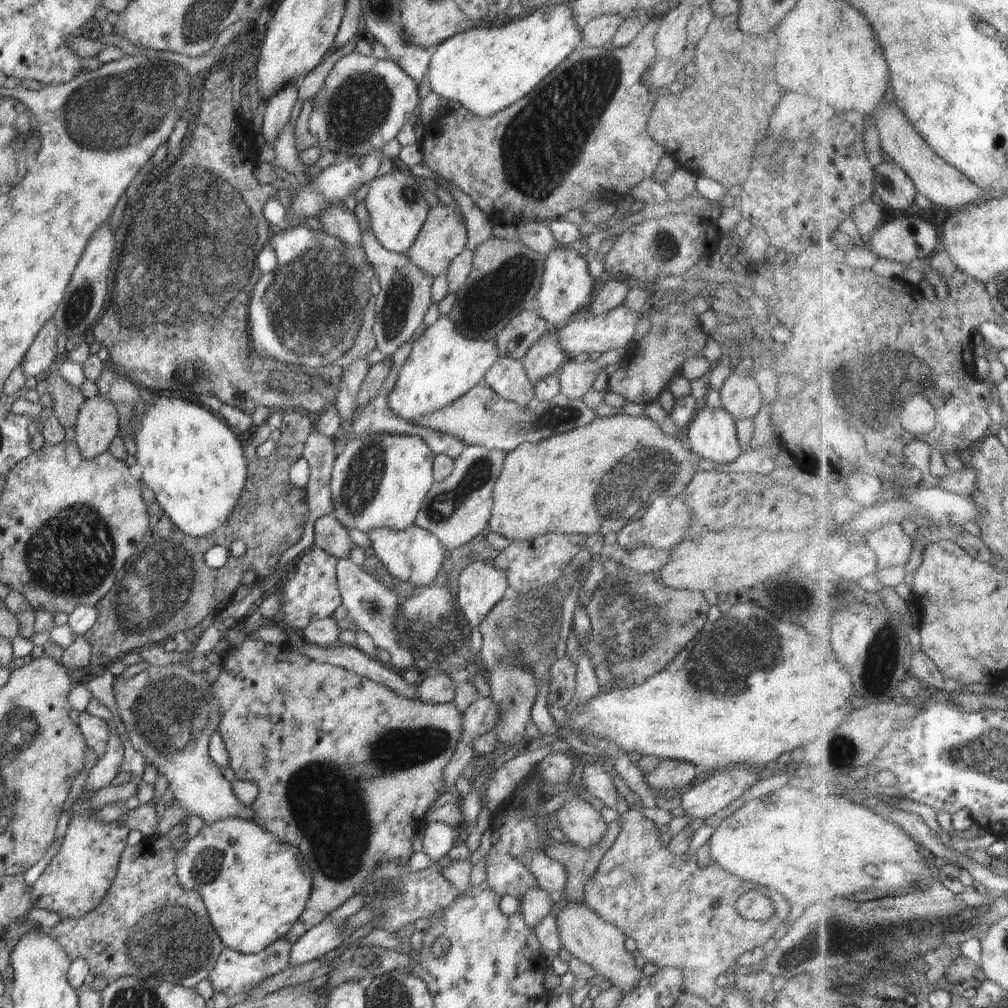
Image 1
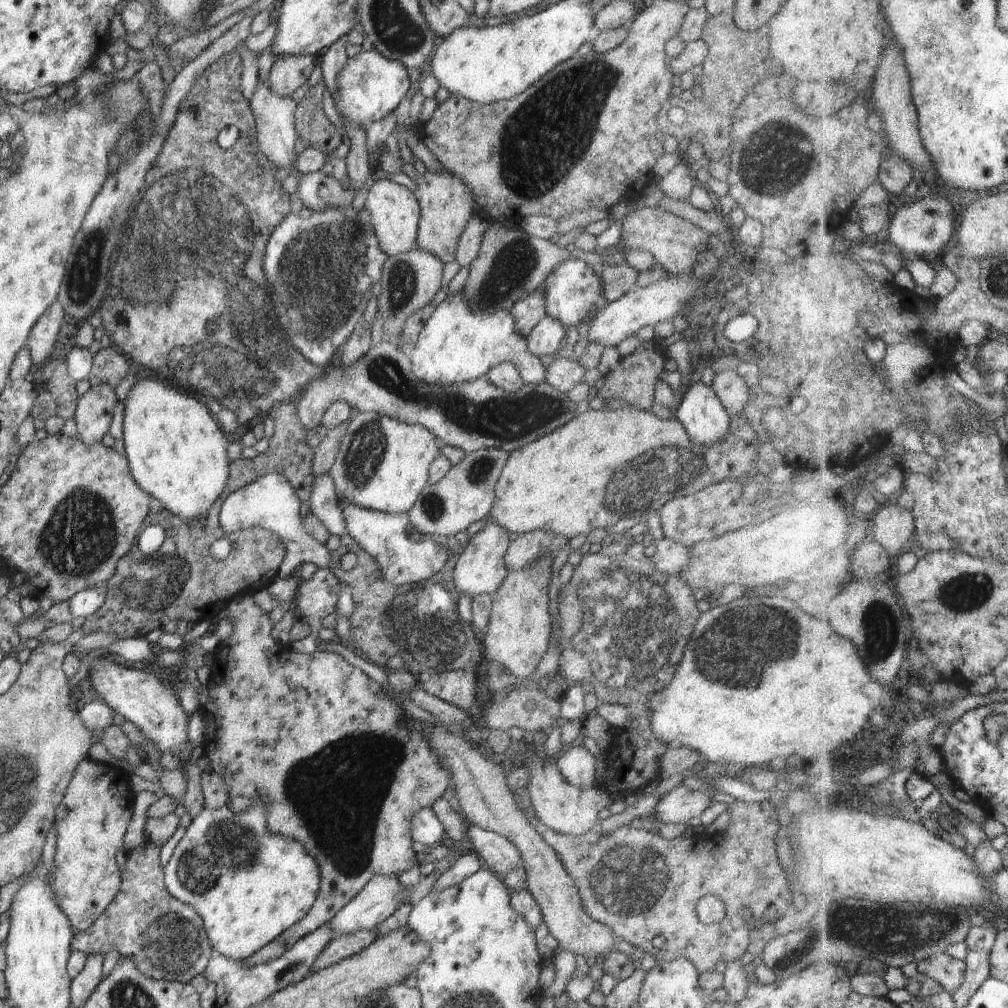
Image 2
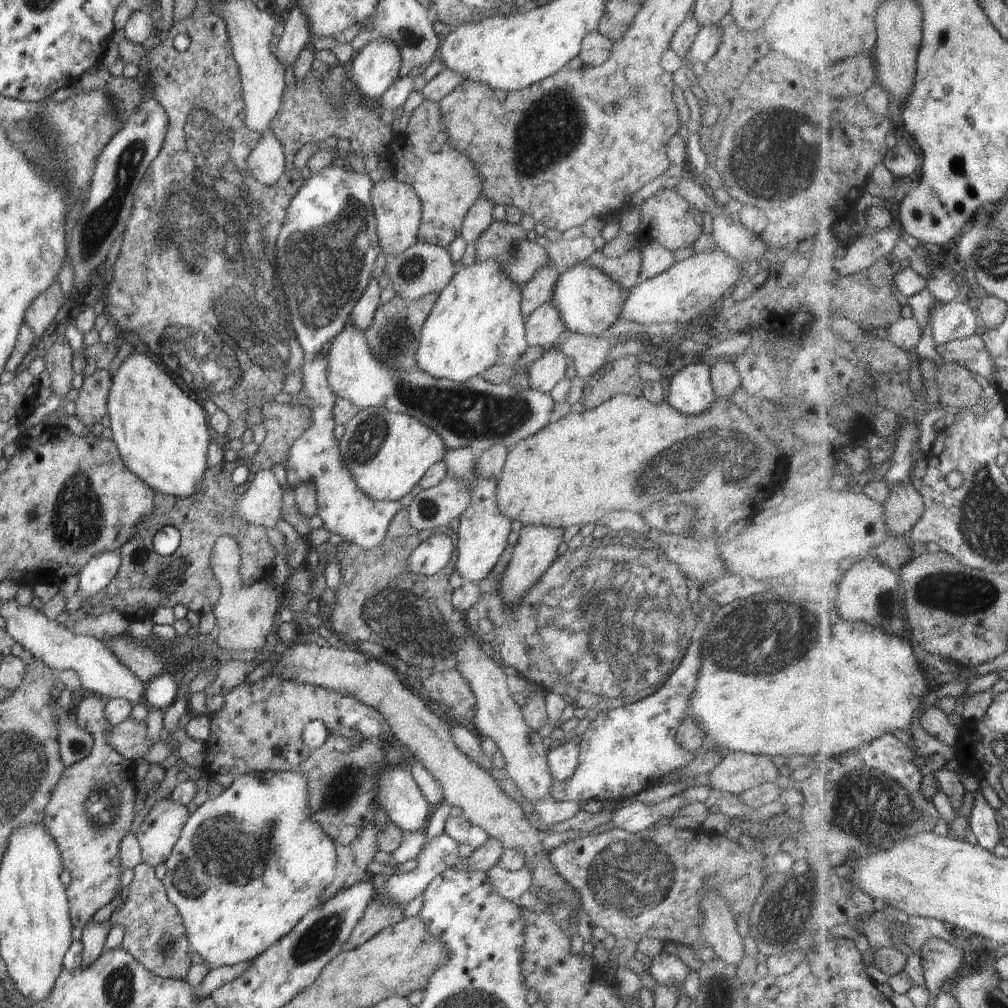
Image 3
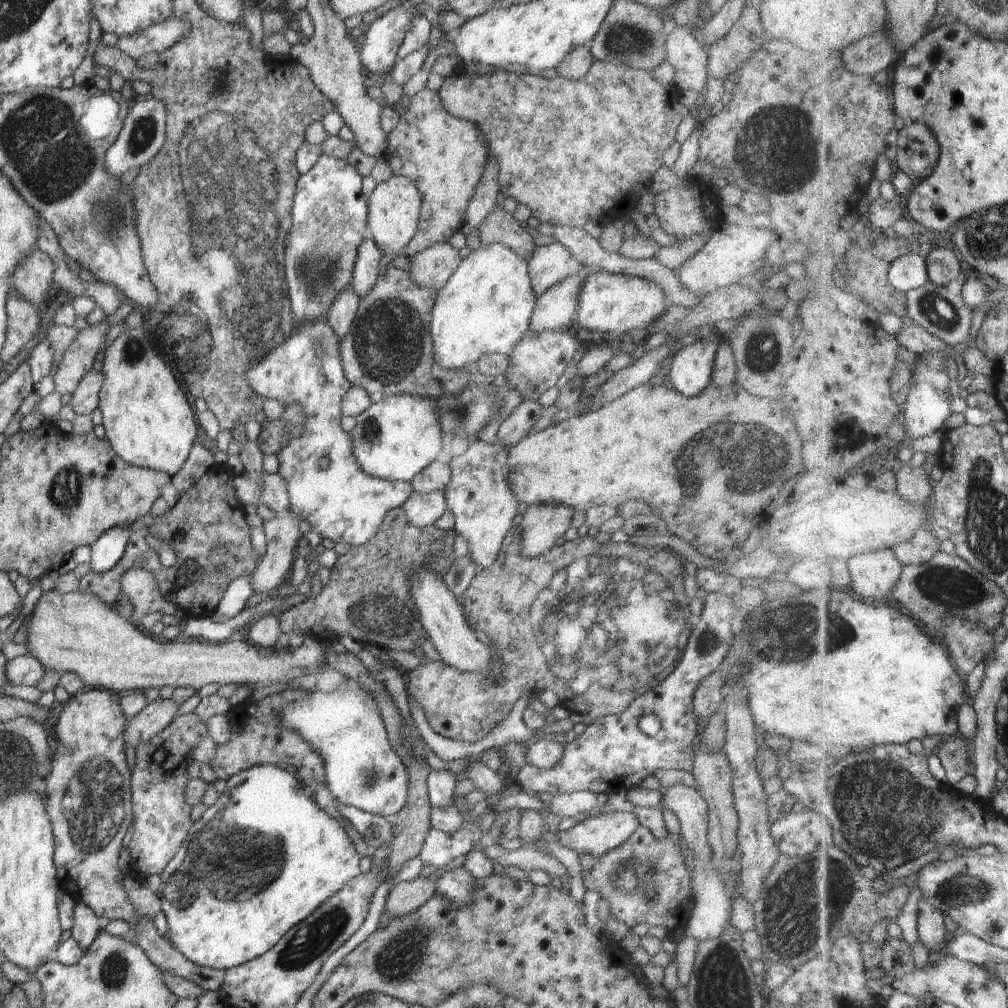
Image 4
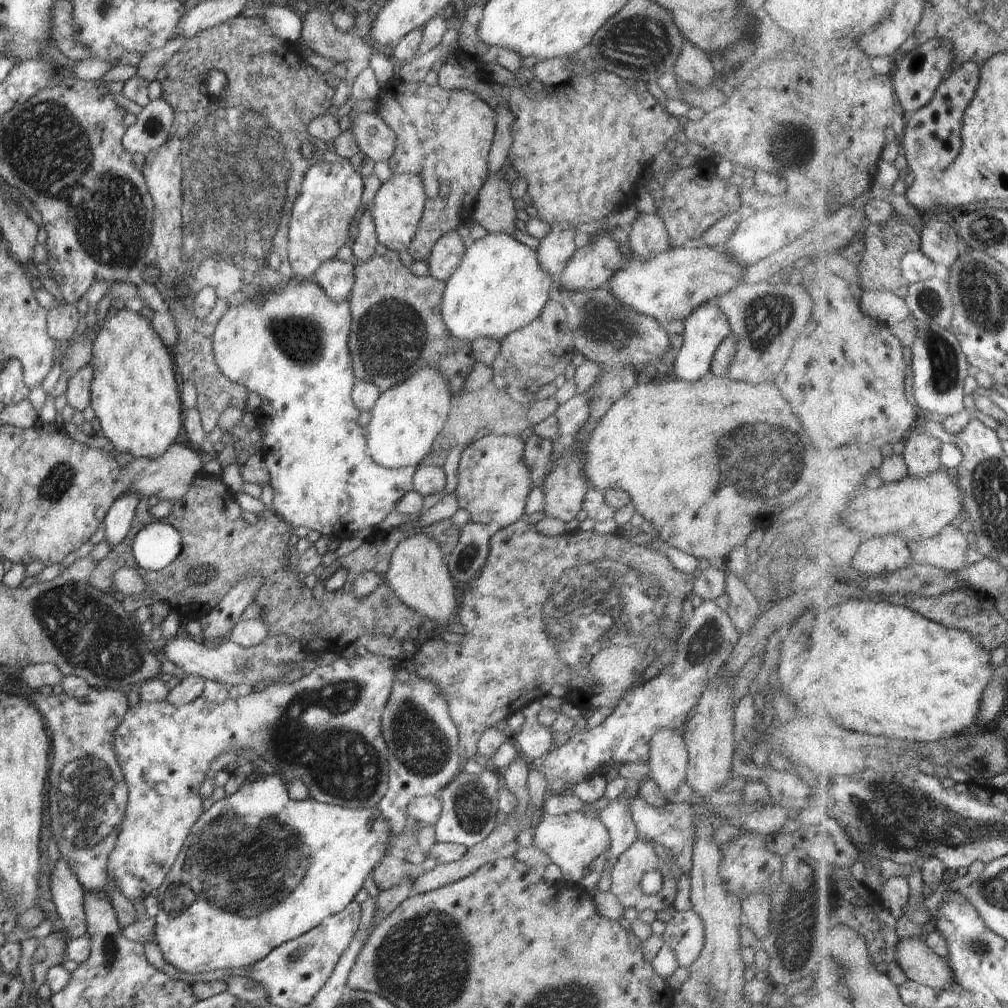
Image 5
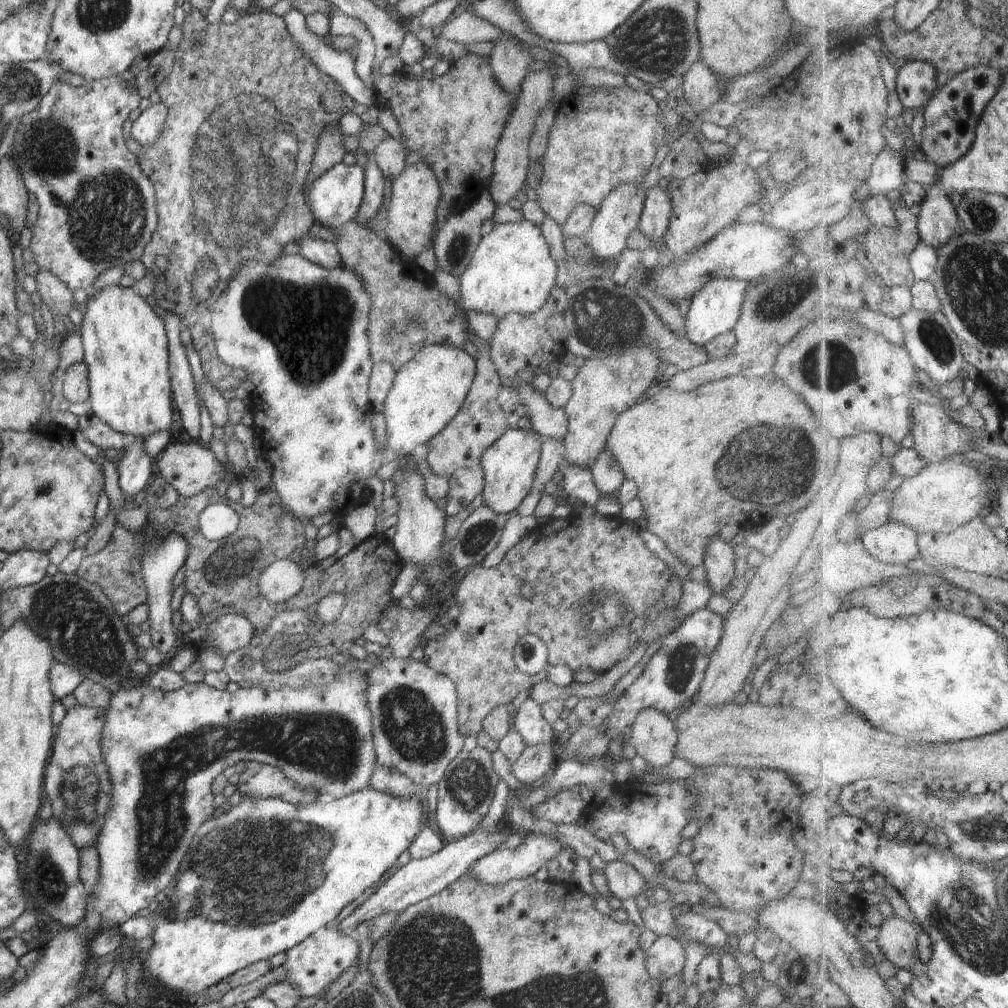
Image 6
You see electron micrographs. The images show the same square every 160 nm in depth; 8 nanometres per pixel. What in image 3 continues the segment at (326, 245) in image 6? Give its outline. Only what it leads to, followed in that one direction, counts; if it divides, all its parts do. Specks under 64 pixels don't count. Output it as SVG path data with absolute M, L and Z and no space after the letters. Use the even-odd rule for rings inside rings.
M349 322L345 329L332 340L326 350L326 362L328 362L328 386L332 388L332 394L336 398L350 400L359 411L369 407L378 407L396 414L408 414L422 422L431 430L434 430L447 449L468 448L475 456L490 449L496 444L506 446L508 453L518 442L530 438L550 424L554 401L550 393L540 392L532 388L514 388L510 385L494 385L487 382L481 375L470 378L468 382L458 383L449 379L434 378L425 374L421 369L392 370L386 368L382 360L376 360L363 332L354 328Z

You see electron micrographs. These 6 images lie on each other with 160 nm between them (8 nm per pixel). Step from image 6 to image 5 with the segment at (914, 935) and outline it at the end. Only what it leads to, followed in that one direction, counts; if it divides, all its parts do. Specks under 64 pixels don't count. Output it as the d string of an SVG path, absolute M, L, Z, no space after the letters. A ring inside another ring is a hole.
M921 938L901 940L896 961L902 964L909 979L918 984L936 988L940 992L956 984L950 958L943 958L937 954Z

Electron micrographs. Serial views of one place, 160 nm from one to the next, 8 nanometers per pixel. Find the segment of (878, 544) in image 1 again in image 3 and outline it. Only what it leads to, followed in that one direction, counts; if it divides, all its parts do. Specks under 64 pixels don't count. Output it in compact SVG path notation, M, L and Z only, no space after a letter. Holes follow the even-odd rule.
M909 481L893 486L885 507L888 532L894 536L910 535L926 511L924 496Z

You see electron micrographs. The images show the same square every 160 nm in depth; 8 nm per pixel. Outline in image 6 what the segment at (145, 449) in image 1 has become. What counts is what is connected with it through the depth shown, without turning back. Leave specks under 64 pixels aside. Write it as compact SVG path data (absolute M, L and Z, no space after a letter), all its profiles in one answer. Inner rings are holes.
M119 283L115 285L108 285L101 289L88 290L87 300L84 303L86 311L83 312L83 319L81 322L81 329L78 332L81 336L83 344L83 361L87 364L89 370L89 398L92 402L92 412L96 413L96 416L103 420L110 428L116 430L116 432L125 434L127 440L130 440L132 436L142 437L144 440L150 434L154 434L156 431L168 431L175 432L176 426L172 425L172 391L169 377L169 348L167 341L166 329L162 318L158 317L152 307L146 303L145 298L140 296L132 287L122 287Z

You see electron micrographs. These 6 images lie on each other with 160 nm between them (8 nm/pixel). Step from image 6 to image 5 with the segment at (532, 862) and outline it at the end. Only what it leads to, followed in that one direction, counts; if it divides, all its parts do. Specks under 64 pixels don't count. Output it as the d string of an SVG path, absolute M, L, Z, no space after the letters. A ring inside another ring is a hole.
M570 812L564 815L540 815L533 834L533 844L540 848L551 863L562 870L563 881L566 884L579 884L583 881L583 870L601 855L606 855L611 847L610 832L597 818L596 814Z

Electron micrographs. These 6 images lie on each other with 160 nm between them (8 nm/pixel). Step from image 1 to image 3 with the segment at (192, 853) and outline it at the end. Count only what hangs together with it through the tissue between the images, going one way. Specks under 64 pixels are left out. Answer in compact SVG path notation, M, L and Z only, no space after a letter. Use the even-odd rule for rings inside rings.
M244 774L227 783L220 796L209 798L189 816L166 860L166 876L162 880L168 900L180 910L191 951L197 952L211 969L253 960L288 935L320 904L320 896L335 878L336 867L336 852L330 838L304 813L308 810L304 774Z

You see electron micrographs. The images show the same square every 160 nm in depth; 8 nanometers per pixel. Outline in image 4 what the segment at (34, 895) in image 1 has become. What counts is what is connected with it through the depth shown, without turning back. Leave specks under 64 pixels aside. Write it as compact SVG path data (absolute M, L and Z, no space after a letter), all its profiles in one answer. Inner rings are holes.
M87 688L69 699L54 726L58 744L46 792L41 796L54 832L59 887L76 903L88 906L101 920L126 920L129 926L136 928L137 946L159 970L169 969L206 992L218 992L225 971L199 966L172 951L173 946L160 936L152 920L136 914L124 888L125 874L118 867L118 859L122 841L133 821L133 809L131 771L122 738L128 718L120 710L121 695Z

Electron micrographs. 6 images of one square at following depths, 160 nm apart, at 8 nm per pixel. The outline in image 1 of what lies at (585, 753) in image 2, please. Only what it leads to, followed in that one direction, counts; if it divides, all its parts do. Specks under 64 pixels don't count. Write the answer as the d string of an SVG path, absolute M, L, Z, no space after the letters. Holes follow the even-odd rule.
M587 761L582 770L582 784L584 784L594 798L602 800L606 807L615 809L617 806L616 787L599 762Z

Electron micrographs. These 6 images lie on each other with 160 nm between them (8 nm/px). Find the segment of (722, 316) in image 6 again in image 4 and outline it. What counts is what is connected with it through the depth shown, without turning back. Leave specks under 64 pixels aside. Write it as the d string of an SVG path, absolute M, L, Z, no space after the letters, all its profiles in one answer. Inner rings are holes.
M714 329L701 333L702 338L684 346L674 355L670 381L674 390L686 398L694 398L712 385L713 365L718 340L722 337Z

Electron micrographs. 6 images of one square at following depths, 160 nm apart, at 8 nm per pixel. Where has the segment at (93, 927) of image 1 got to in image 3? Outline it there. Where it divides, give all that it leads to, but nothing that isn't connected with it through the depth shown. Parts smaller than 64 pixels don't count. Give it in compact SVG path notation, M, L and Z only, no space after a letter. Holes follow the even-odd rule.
M143 861L134 866L134 879L128 888L128 896L122 899L120 906L108 919L110 928L122 926L124 930L121 948L152 974L186 981L192 963L184 920L180 916L180 910L168 900L164 884L157 878L155 868Z

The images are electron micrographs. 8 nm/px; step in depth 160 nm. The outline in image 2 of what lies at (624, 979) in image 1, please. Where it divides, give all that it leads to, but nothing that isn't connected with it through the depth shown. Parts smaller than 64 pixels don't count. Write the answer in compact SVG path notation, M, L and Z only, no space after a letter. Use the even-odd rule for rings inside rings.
M424 723L422 732L440 764L450 772L453 785L451 791L456 791L460 800L460 812L464 814L465 821L481 830L496 832L508 838L518 848L527 877L526 891L538 904L550 934L562 948L582 955L586 960L605 959L615 950L614 932L588 916L572 876L566 872L556 852L528 824L528 820L516 804L514 795L506 785L504 762L493 757L483 758L476 746L467 742L461 734L452 734L438 724Z

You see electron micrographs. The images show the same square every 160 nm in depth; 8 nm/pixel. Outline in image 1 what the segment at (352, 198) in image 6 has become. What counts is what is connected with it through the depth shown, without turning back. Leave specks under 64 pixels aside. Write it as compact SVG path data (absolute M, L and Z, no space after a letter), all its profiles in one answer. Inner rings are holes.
M304 225L283 231L277 229L270 238L269 247L274 250L277 264L271 272L261 273L252 292L248 314L252 348L263 357L289 365L318 368L337 364L352 348L371 296L370 282L375 270L365 250L345 245L327 231L315 231Z

